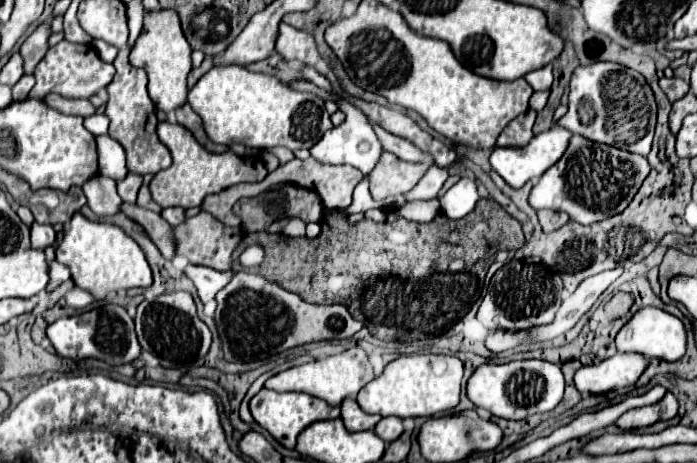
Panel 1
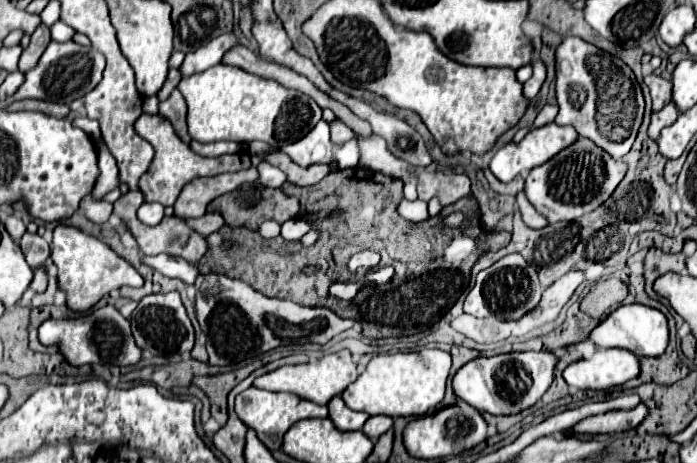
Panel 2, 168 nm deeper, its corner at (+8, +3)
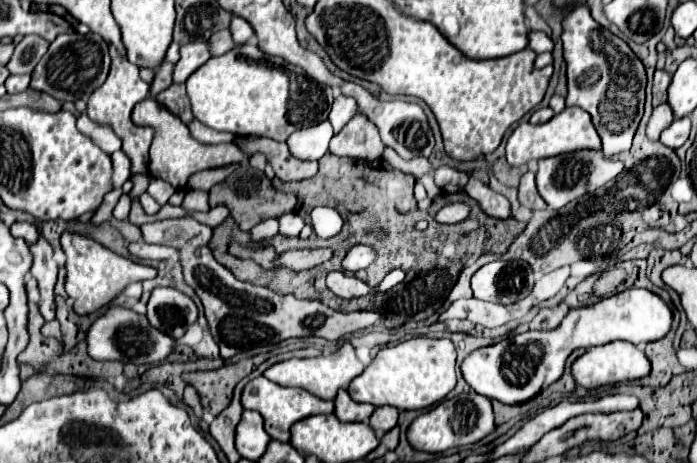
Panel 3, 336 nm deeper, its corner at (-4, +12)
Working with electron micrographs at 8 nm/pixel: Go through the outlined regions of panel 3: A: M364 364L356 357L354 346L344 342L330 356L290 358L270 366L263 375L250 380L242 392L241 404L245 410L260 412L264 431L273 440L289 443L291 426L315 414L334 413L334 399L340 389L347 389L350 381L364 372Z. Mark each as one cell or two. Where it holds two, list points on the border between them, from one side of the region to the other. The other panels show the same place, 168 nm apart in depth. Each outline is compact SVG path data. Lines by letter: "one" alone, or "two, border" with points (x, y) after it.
A: two, border (263, 374), (267, 379), (281, 385), (297, 386), (332, 401)

